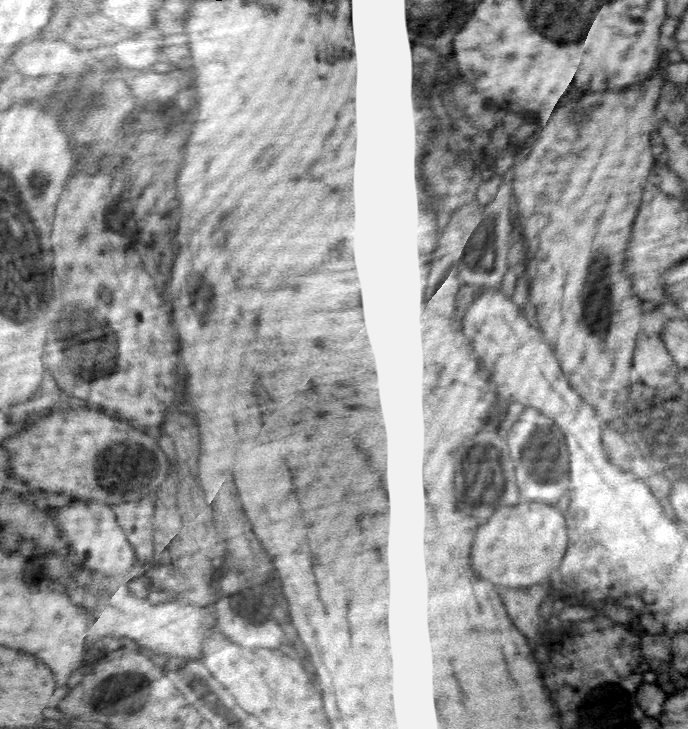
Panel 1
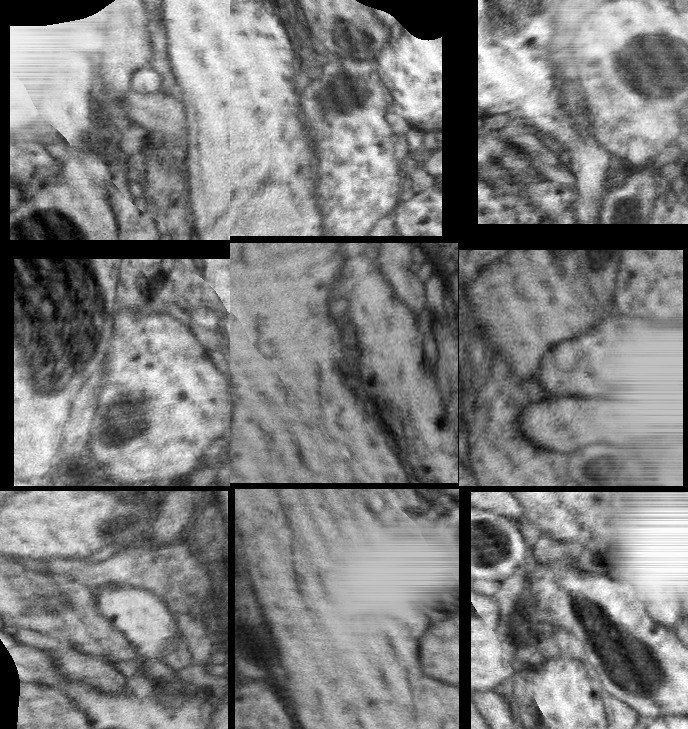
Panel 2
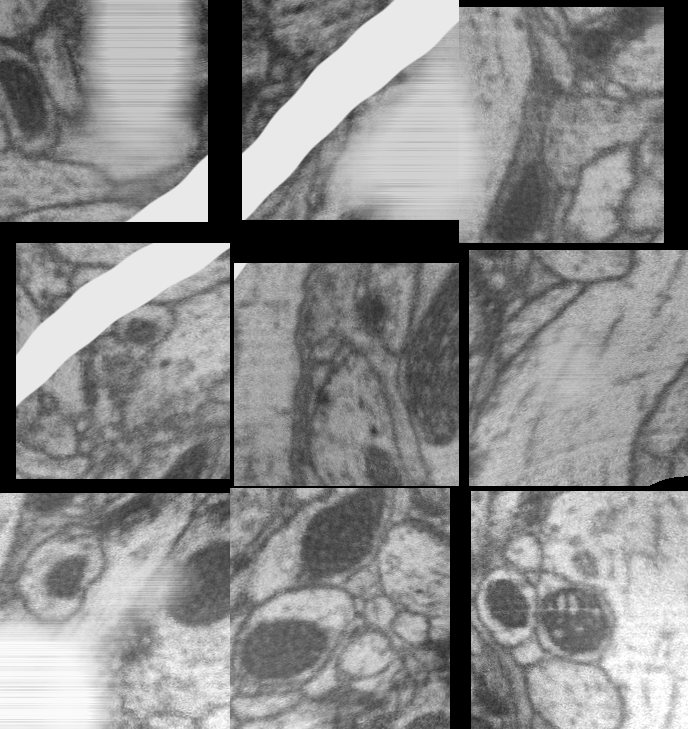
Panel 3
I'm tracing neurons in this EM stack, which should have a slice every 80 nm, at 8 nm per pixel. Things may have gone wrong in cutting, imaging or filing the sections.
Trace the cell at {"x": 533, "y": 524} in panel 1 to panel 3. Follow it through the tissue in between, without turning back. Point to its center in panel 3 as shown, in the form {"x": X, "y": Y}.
{"x": 570, "y": 698}

